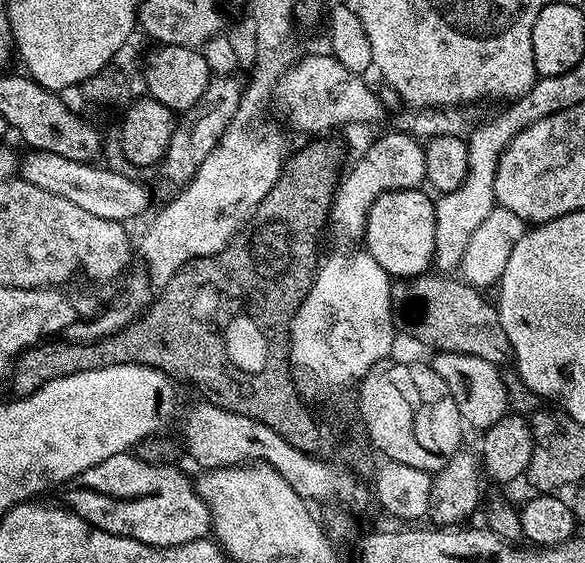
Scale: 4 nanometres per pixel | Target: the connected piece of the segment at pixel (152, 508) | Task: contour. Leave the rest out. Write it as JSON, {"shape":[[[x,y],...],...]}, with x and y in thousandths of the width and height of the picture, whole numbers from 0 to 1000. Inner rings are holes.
{"shape":[[[227,805],[185,812],[171,824],[147,833],[137,845],[138,856],[144,854],[150,867],[174,879],[162,879],[157,872],[130,872],[123,879],[121,899],[132,915],[168,940],[186,943],[190,950],[222,954],[258,972],[303,972],[325,961],[354,957],[362,940],[362,911],[335,872],[330,853],[320,851],[306,833],[301,826],[277,831],[253,826]]]}

